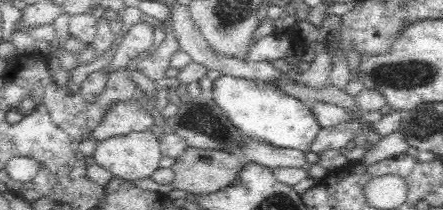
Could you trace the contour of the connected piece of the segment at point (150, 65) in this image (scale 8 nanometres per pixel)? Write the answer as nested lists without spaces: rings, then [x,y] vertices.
[[[172,28],[166,29],[166,37],[160,47],[146,53],[136,61],[137,71],[141,72],[141,74],[145,74],[147,78],[150,78],[153,81],[164,79],[167,77],[167,70],[172,68],[171,58],[173,58],[173,55],[179,50],[179,48],[180,44],[178,43],[178,38],[173,36]]]

